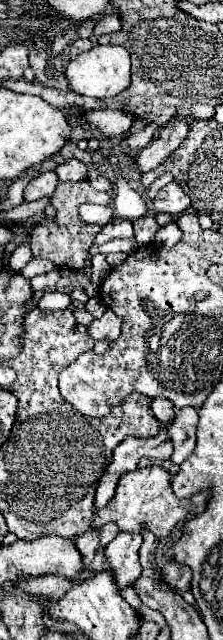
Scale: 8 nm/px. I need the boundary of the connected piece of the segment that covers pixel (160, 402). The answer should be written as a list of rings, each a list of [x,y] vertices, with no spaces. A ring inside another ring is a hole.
[[[166,398],[150,400],[150,410],[154,412],[154,418],[158,418],[158,422],[162,422],[162,424],[166,424],[166,422],[170,422],[170,418],[174,418],[174,404]]]

